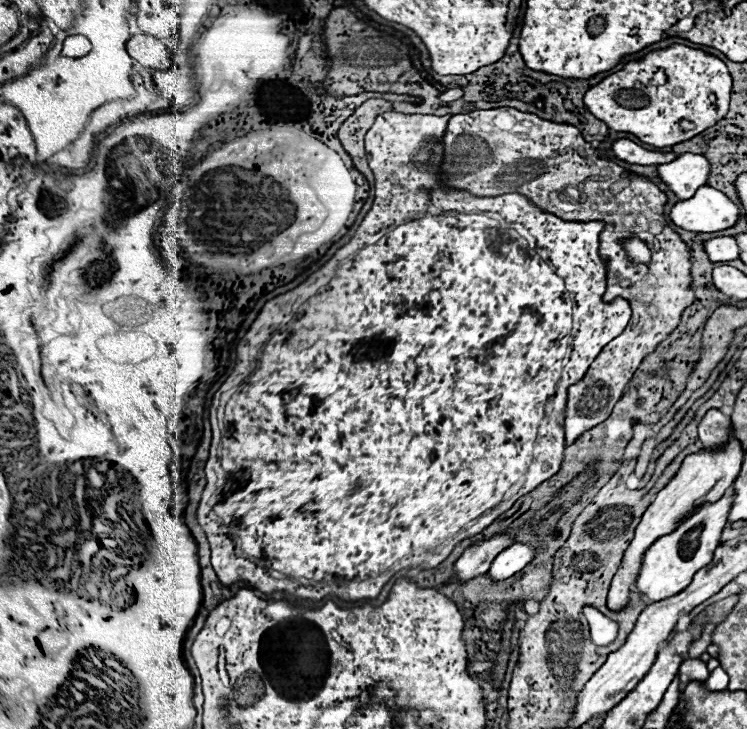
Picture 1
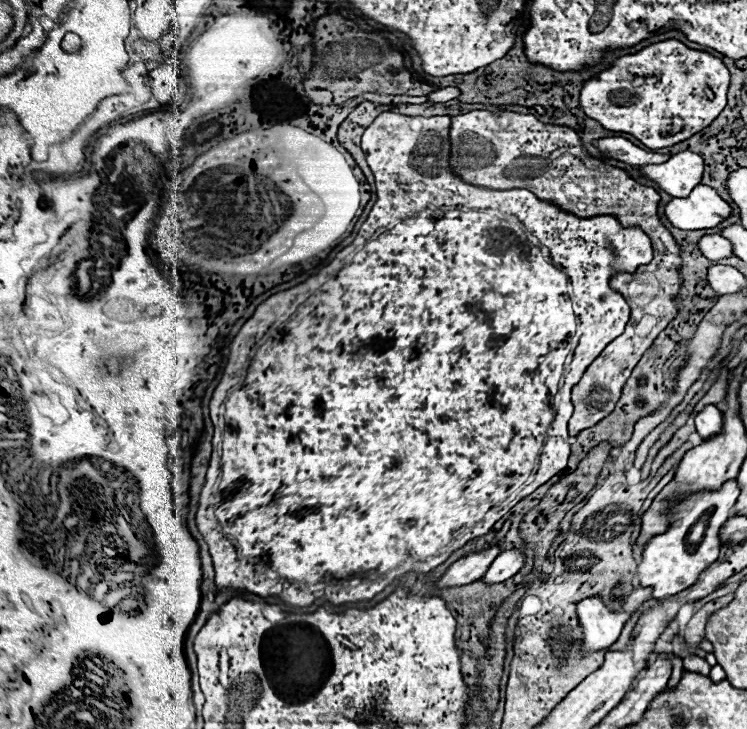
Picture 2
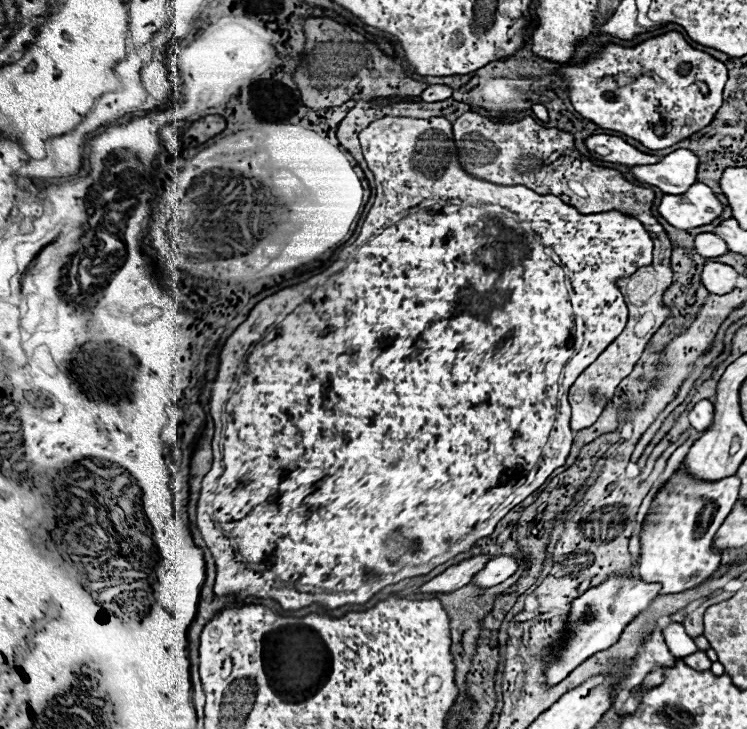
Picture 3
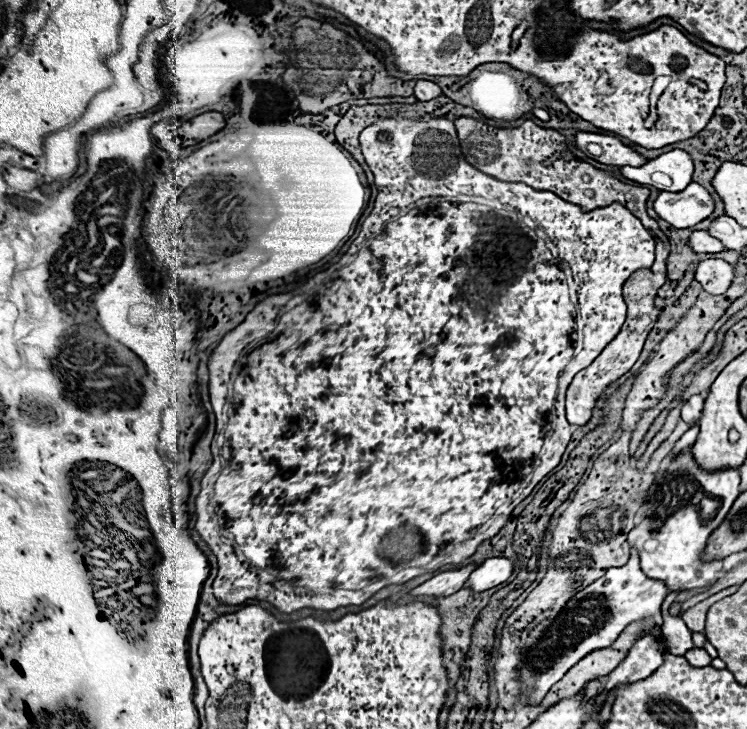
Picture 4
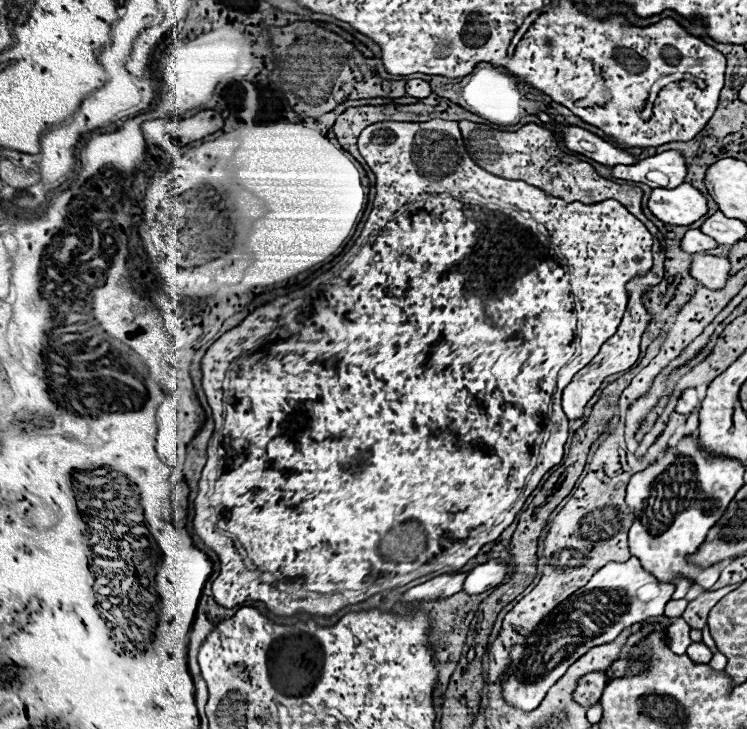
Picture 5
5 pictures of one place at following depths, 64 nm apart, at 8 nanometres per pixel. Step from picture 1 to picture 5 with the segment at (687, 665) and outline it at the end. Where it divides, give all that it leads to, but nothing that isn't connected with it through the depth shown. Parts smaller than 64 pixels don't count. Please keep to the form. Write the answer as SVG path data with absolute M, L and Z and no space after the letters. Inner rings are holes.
M692 642L686 650L686 654L696 662L696 664L708 664L712 658L712 650L704 642Z

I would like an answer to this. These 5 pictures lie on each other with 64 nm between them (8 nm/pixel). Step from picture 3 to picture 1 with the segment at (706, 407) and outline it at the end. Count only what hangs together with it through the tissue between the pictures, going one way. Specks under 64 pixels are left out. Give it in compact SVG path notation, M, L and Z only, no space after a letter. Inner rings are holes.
M716 408L708 410L698 424L698 436L704 448L716 448L726 444L730 438L730 416L724 416Z

